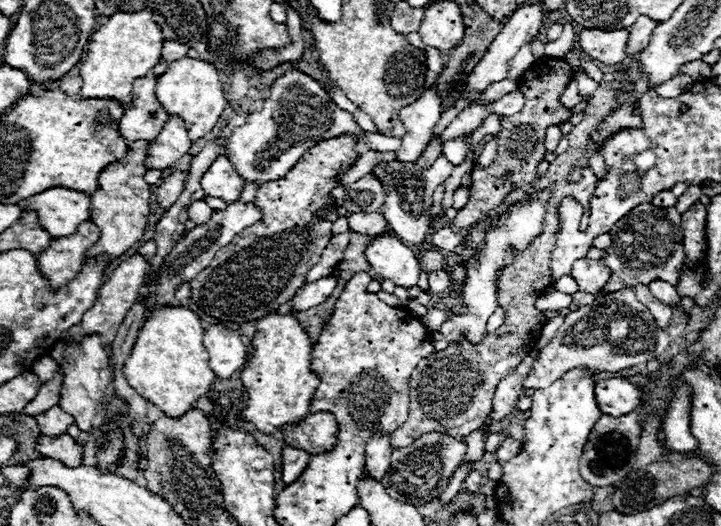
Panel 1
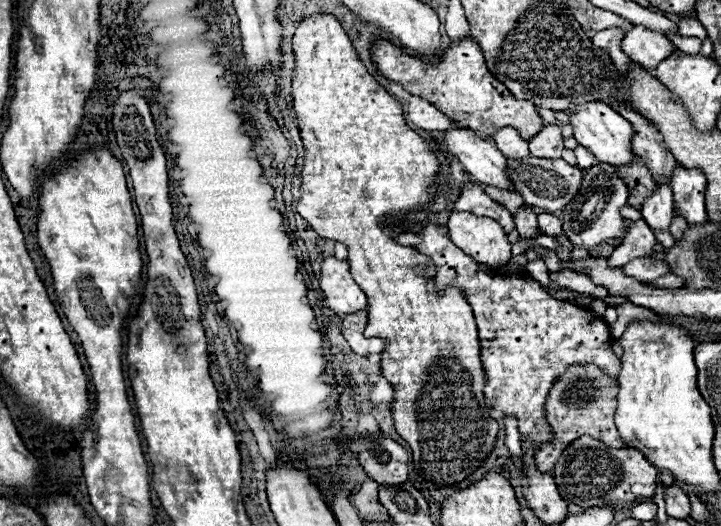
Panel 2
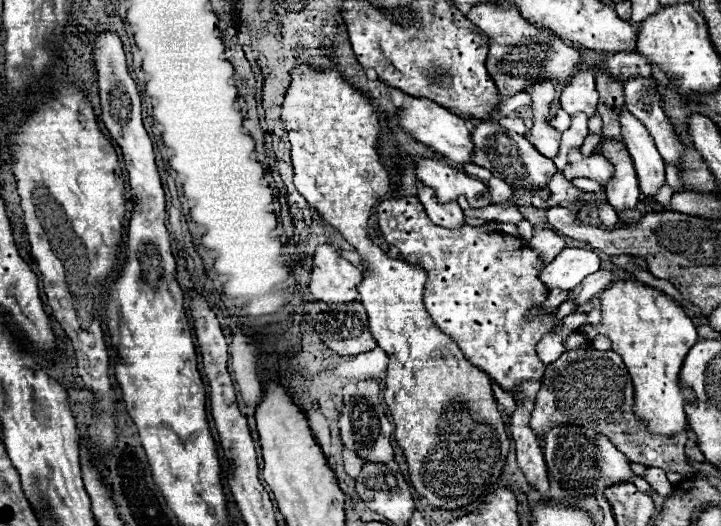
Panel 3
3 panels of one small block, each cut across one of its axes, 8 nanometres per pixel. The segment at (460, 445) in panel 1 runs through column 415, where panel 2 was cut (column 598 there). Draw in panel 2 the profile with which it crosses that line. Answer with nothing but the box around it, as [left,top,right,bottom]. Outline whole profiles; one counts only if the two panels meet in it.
[554,436,658,508]

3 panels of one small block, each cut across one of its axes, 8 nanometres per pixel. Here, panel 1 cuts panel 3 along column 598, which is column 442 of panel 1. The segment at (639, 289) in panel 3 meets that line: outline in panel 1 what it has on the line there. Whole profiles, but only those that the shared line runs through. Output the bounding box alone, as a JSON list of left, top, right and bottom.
[440,188,552,344]

